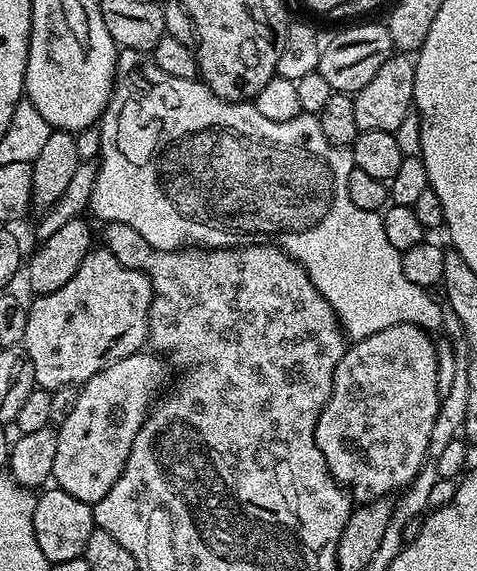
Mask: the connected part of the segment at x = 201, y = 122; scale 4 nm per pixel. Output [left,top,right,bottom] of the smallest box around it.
[88,48,447,342]

